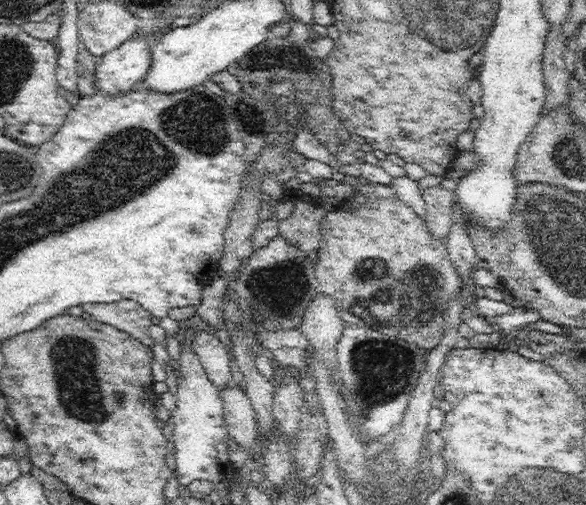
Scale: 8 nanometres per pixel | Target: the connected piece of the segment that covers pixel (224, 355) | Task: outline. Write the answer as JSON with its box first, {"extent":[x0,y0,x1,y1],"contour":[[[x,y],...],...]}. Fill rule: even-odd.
{"extent":[193,329,232,389],"contour":[[[197,329],[193,349],[213,386],[225,389],[232,380],[229,352],[212,331]]]}

